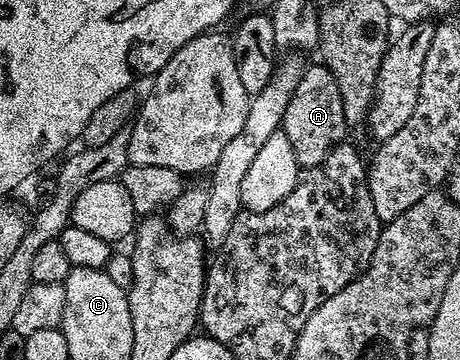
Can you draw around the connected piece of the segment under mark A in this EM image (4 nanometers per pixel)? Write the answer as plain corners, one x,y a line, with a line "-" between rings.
305,66
301,70
298,85
290,97
290,105
286,105
282,129
286,137
290,137
290,145
294,145
294,153
301,168
318,165
328,156
328,152
345,138
342,97
338,93
338,81
334,81
328,67

